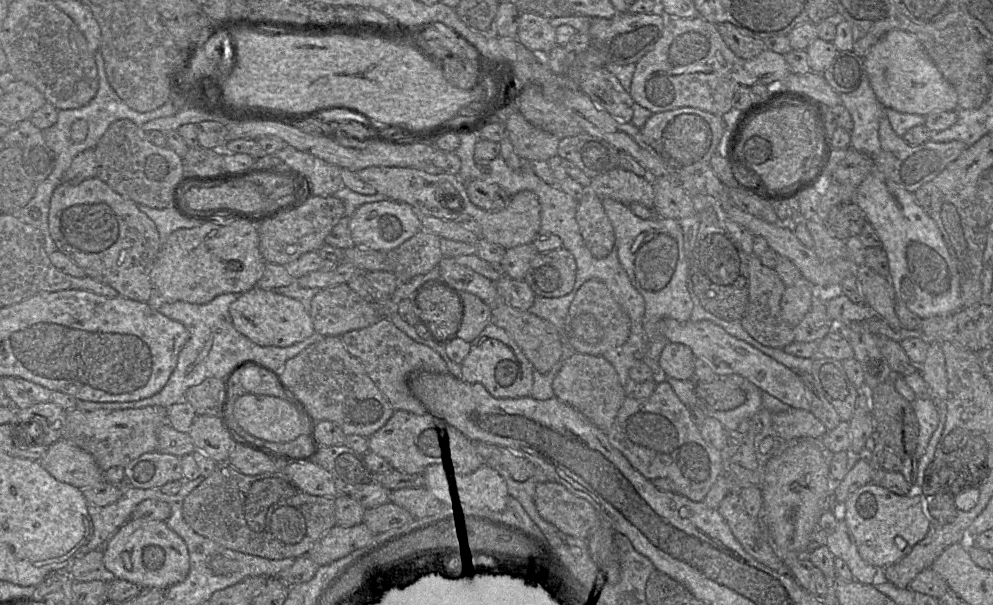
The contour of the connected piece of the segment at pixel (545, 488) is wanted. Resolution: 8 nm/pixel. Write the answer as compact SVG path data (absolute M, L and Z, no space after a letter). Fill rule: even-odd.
M540 482L535 490L535 506L540 516L562 532L588 538L601 523L595 508L558 482Z

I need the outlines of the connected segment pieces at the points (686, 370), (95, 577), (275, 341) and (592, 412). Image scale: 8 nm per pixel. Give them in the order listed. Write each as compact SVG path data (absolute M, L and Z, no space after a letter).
M668 342L660 354L658 366L667 378L689 380L695 378L695 360L688 346Z
M102 549L87 552L77 557L69 568L74 581L111 582L115 579L112 572L106 569L103 563Z
M258 286L240 294L229 306L229 313L234 328L260 346L288 347L315 332L312 319L303 303Z
M574 353L565 360L552 382L552 388L556 398L580 411L603 431L610 428L628 396L619 375L607 359L584 353Z

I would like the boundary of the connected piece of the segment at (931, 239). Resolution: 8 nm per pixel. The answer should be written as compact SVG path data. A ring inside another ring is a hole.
M877 171L870 173L857 187L855 202L864 211L868 222L876 230L882 249L886 252L890 281L897 300L922 319L953 314L962 309L959 274L942 234L935 221L923 210L914 193L887 179Z

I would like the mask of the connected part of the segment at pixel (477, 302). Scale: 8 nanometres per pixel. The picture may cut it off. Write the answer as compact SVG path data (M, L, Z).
M458 293L463 305L463 320L458 337L471 343L492 322L492 307L472 293Z

